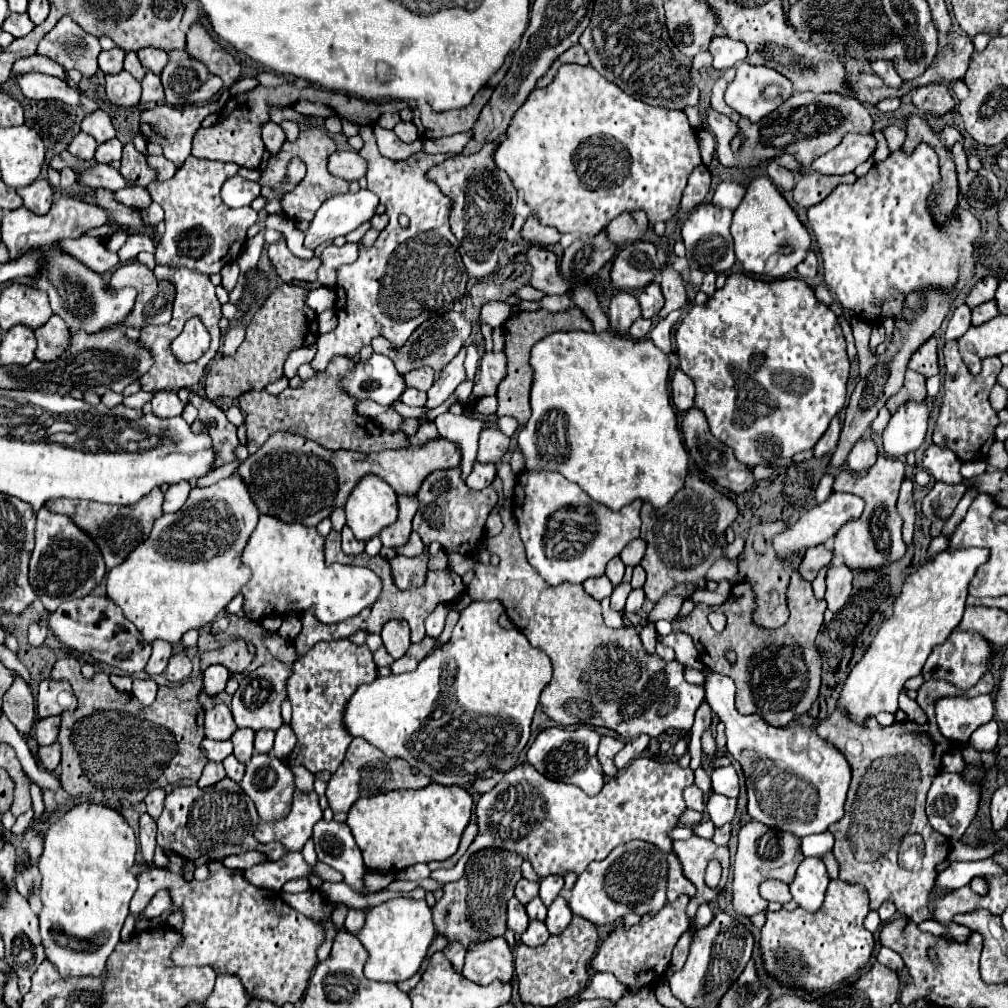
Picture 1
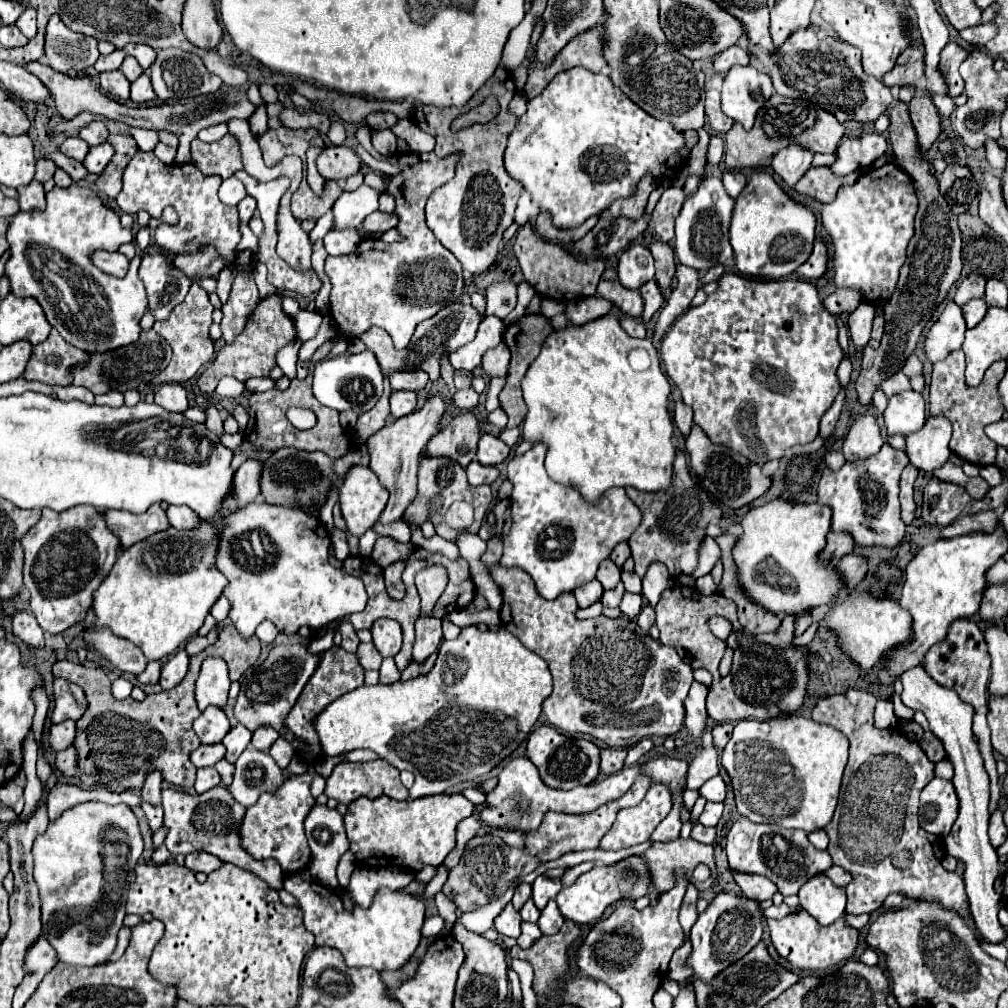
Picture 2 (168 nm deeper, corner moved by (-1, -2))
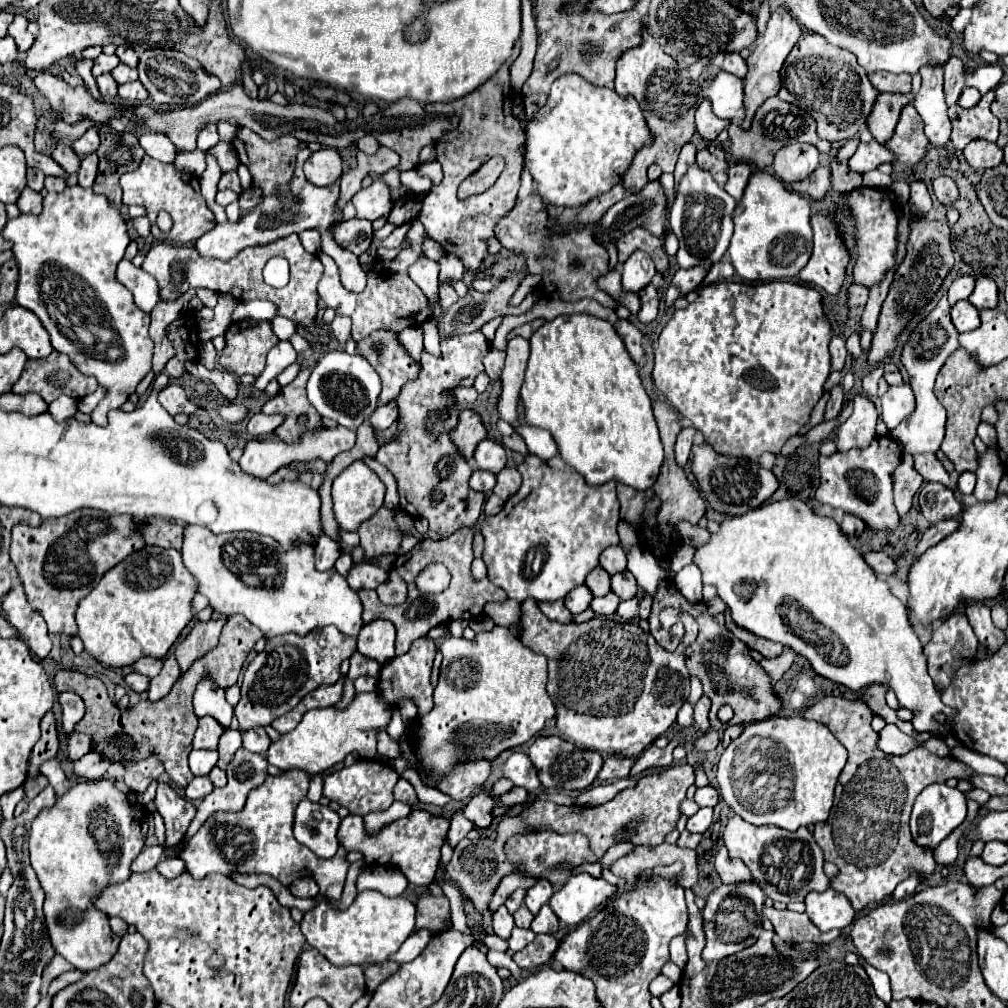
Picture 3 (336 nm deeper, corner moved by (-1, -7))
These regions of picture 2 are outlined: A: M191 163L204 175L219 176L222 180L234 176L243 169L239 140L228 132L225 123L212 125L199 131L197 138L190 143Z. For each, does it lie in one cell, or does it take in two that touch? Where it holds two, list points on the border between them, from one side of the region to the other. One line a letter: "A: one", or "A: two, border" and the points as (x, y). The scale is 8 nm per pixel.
A: two, border (227, 131), (221, 138), (212, 142), (197, 138)

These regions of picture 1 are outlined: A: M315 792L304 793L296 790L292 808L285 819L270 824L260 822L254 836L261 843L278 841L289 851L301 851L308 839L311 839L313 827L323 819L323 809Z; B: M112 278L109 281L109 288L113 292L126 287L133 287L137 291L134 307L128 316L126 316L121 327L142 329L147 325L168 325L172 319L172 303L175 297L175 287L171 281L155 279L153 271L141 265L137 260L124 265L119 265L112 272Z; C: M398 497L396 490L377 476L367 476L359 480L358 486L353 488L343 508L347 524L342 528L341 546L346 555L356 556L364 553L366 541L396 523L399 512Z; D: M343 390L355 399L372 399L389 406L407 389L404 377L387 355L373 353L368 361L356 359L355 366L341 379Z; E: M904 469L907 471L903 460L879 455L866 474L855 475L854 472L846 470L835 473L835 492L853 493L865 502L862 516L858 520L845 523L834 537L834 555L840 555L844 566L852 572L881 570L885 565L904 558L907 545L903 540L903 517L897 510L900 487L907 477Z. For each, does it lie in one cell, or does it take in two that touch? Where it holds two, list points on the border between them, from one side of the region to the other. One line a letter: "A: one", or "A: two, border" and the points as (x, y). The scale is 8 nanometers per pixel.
A: one
B: one
C: two, border (347, 523), (352, 533), (364, 542)
D: one
E: one

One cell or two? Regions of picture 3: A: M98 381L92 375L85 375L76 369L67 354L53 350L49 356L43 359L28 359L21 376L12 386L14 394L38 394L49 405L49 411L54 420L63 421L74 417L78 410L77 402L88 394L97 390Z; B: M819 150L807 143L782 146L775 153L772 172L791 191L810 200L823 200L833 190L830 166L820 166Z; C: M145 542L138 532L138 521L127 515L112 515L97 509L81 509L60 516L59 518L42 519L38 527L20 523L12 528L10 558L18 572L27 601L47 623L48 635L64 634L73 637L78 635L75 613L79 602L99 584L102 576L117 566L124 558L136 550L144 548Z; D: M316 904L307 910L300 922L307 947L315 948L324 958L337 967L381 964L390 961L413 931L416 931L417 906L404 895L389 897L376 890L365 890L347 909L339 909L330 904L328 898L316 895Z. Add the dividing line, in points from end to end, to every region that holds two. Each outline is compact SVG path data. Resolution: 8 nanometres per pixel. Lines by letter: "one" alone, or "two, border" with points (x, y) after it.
A: two, border (77, 399), (63, 393), (48, 403)
B: two, border (819, 166), (808, 176), (796, 181), (790, 187)
C: one
D: one

